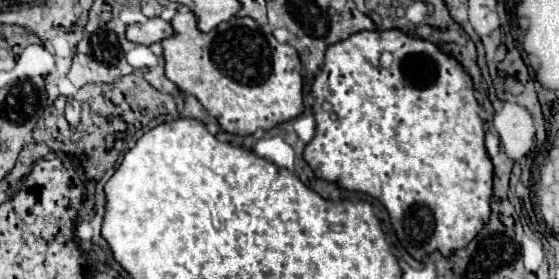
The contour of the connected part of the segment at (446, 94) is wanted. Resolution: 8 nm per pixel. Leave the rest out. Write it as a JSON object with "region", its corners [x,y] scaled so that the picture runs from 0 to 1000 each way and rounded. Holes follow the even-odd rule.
{"region":[[[712,104],[633,118],[623,140],[587,168],[580,233],[572,247],[572,269],[558,297],[558,348],[562,348],[565,484],[544,534],[544,577],[555,591],[555,606],[562,613],[565,634],[572,634],[580,649],[590,649],[590,656],[601,656],[612,677],[658,692],[662,706],[676,713],[691,742],[691,756],[698,763],[698,799],[701,799],[701,821],[705,821],[712,864],[723,878],[723,892],[744,935],[758,935],[758,921],[766,921],[776,900],[787,900],[794,921],[805,921],[812,900],[834,885],[859,835],[859,821],[877,792],[877,706],[880,706],[884,599],[880,599],[880,577],[877,577],[877,563],[869,548],[869,527],[866,527],[866,434],[862,434],[862,455],[859,455],[859,376],[848,348],[844,283],[837,276],[837,262],[826,247],[826,233],[816,211],[809,211],[805,197],[794,197],[776,154],[744,140],[744,133],[737,133],[723,111],[712,111]],[[687,183],[705,197],[705,226],[701,226],[698,247],[680,240],[680,197]],[[580,362],[594,369],[594,398],[605,419],[601,434],[594,434],[590,419],[576,419],[576,369]]]}

